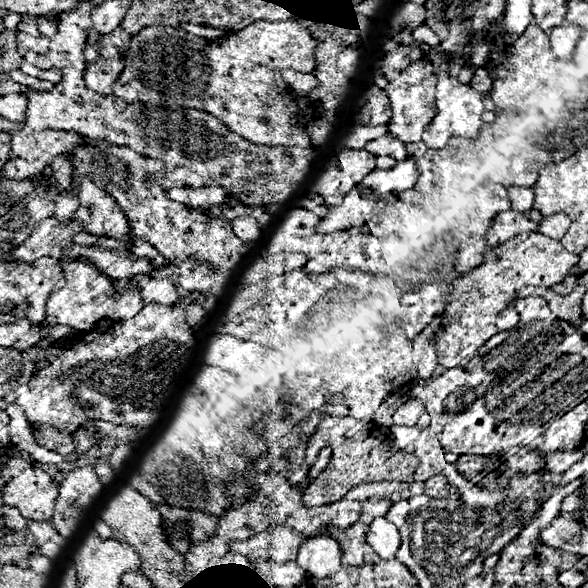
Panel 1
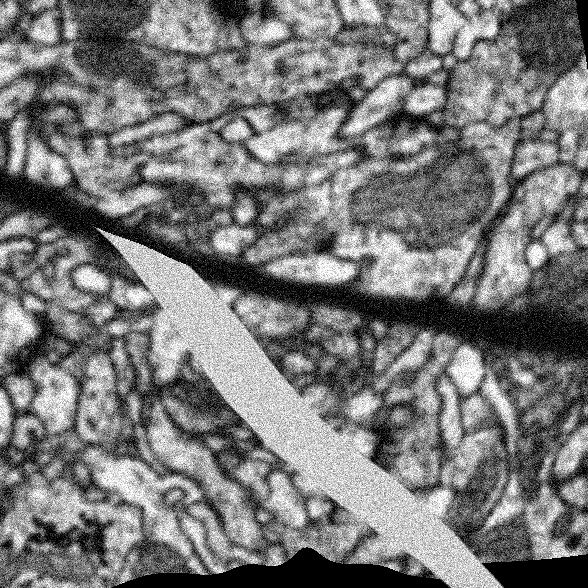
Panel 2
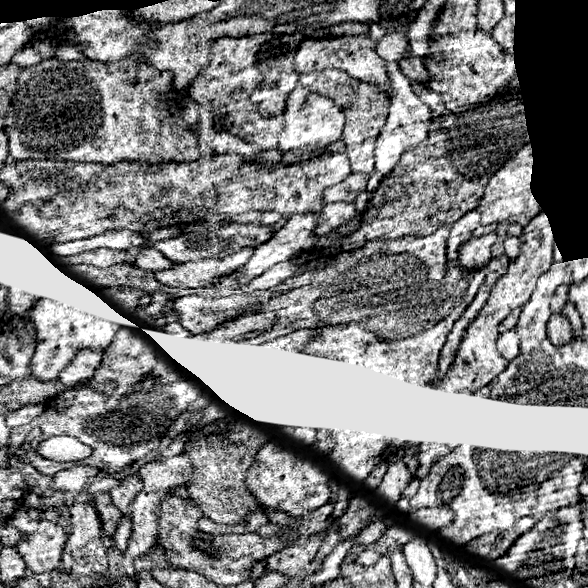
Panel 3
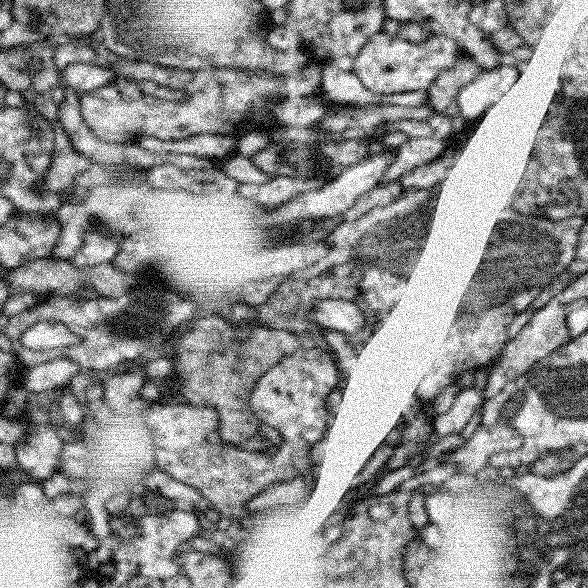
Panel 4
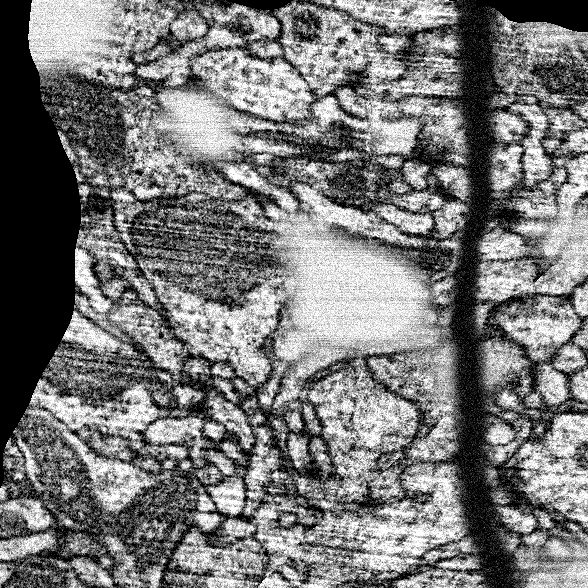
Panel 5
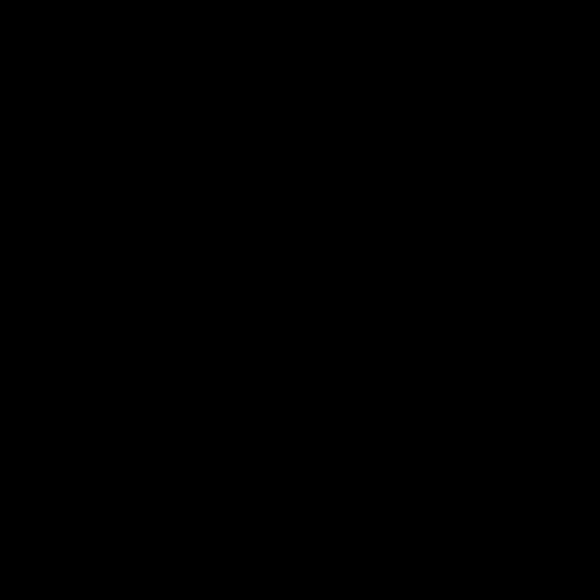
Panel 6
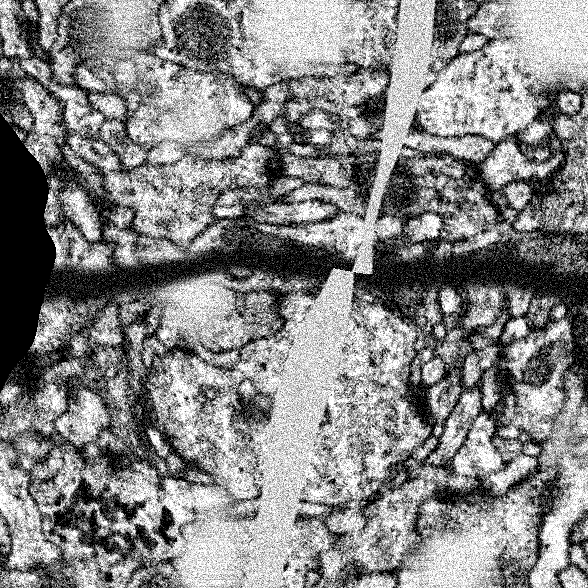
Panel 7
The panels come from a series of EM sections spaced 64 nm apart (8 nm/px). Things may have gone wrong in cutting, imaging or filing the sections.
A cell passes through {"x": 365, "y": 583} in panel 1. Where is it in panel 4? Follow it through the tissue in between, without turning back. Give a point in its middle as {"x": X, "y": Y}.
{"x": 419, "y": 516}

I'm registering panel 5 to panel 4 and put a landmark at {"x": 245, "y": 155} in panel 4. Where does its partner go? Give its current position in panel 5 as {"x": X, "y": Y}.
{"x": 425, "y": 186}

